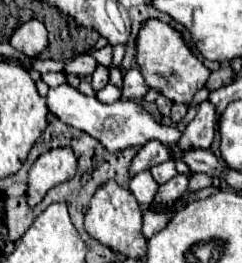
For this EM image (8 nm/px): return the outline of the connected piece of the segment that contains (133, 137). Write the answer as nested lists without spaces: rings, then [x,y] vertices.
[[[68,83],[64,85],[58,85],[54,89],[48,91],[48,97],[46,97],[46,105],[48,105],[48,111],[54,113],[60,121],[64,121],[66,125],[70,127],[76,127],[76,129],[82,129],[86,131],[88,135],[96,137],[108,151],[122,151],[130,145],[146,145],[148,141],[162,141],[166,145],[174,145],[180,137],[180,131],[176,127],[164,127],[164,125],[158,125],[142,105],[138,105],[136,101],[116,101],[112,105],[104,105],[100,103],[94,95],[88,97],[88,95],[82,95],[78,89],[70,87]]]

